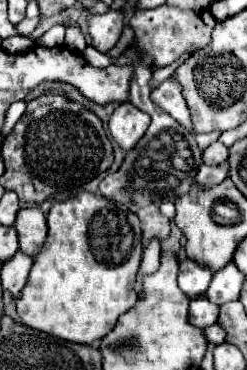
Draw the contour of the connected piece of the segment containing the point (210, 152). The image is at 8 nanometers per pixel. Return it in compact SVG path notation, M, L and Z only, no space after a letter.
M221 141L211 143L203 151L203 163L207 163L207 165L219 165L219 163L227 161L227 157L229 157L229 147L225 147Z

